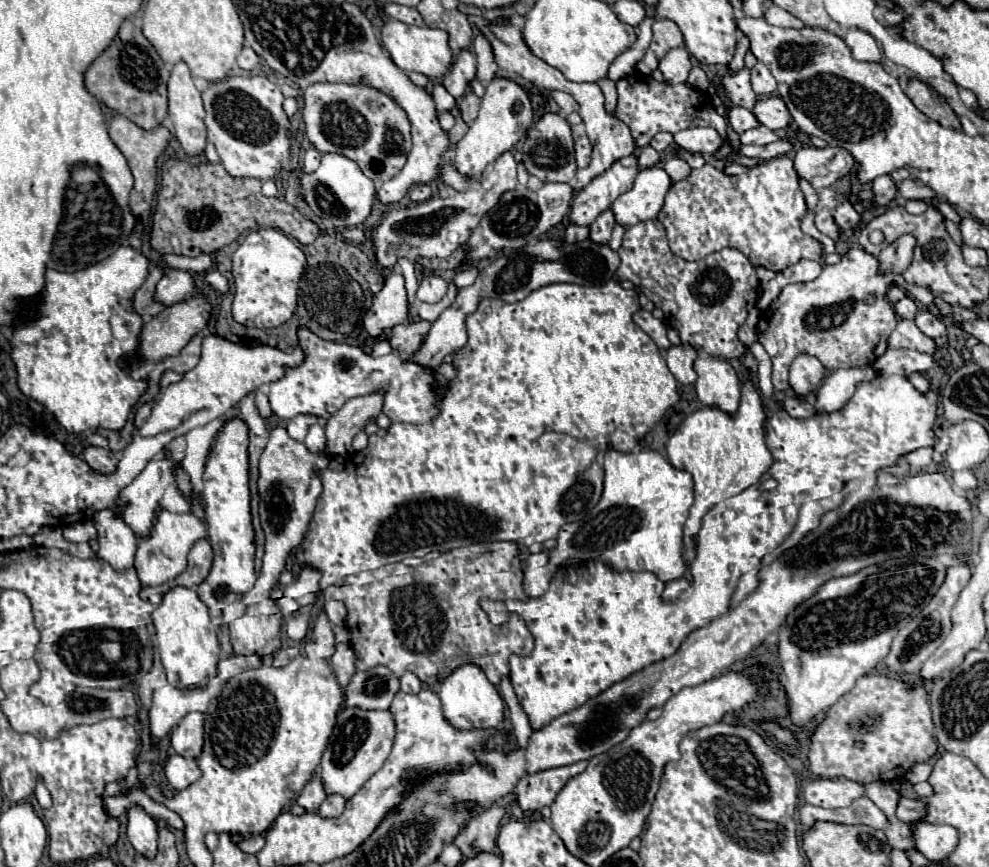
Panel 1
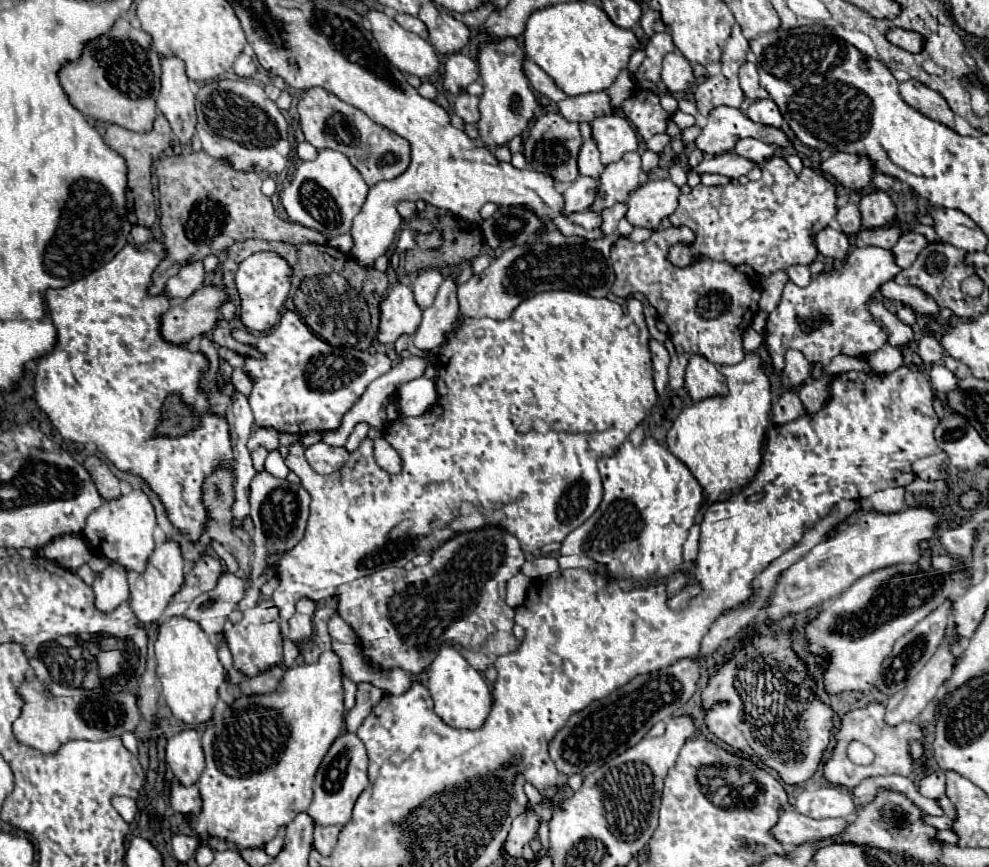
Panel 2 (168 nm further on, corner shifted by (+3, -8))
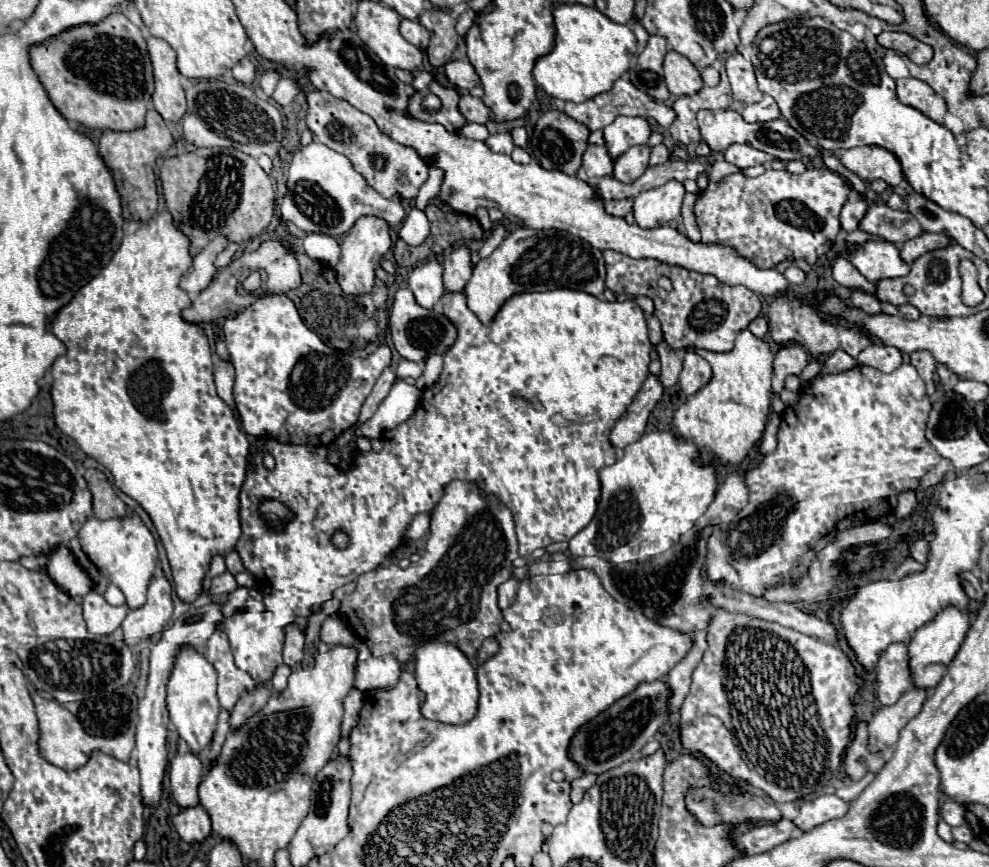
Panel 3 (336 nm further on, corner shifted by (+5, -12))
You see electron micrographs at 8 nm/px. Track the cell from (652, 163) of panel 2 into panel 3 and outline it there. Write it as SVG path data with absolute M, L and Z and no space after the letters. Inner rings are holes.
M658 144L658 146L652 148L652 154L650 154L650 166L664 164L668 158L670 158L670 150L668 150L664 144Z

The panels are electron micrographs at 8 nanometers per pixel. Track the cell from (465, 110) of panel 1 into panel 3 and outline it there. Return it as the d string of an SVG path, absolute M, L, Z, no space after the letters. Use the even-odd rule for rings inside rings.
M464 92L460 96L458 102L460 114L468 120L468 122L476 122L476 124L486 124L490 120L490 108L486 108L486 104L480 98L470 96L468 92Z

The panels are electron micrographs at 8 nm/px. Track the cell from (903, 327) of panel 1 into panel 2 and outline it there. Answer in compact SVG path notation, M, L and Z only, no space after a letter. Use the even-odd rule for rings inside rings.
M878 298L868 300L868 310L870 310L872 318L876 320L876 324L880 324L880 328L884 328L884 332L888 334L888 342L890 342L892 346L904 346L904 344L908 344L908 342L914 338L912 328L906 326L906 324L902 324L902 322L882 304L882 300L878 300Z

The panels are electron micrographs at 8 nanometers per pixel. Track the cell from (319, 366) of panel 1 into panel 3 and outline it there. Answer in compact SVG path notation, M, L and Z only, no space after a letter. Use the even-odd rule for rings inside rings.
M284 294L262 298L236 318L226 318L222 332L232 358L232 366L236 370L234 400L238 406L238 414L242 416L242 426L246 434L256 438L272 438L286 444L332 444L346 428L356 424L362 402L380 378L382 370L390 366L392 358L390 348L386 344L382 344L368 358L354 358L350 354L342 354L336 348L326 346L312 330L304 326L294 302Z

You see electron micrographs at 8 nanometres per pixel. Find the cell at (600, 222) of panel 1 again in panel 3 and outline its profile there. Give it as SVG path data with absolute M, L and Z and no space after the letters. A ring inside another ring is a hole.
M610 200L604 204L604 208L610 216L626 216L632 210L632 200Z

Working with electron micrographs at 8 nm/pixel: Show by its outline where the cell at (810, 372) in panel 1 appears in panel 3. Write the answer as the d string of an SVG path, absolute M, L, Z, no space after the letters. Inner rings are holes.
M784 346L778 350L774 358L774 376L772 376L772 386L774 386L774 402L778 402L778 394L784 390L784 380L786 376L800 376L802 370L808 366L808 354L802 346Z

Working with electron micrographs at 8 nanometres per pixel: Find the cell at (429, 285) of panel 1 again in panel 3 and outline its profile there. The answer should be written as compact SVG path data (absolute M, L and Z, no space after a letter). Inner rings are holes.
M436 260L416 266L408 278L408 286L422 308L434 308L444 294L442 266Z

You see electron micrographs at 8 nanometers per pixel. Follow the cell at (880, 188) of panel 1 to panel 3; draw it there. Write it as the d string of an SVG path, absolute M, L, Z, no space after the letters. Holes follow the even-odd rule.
M872 204L860 222L860 230L882 236L894 244L902 244L922 234L922 226L910 212L892 210L886 204Z

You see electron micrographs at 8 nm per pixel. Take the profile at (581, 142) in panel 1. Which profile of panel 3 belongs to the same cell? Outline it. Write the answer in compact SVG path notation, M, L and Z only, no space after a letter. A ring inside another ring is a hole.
M588 144L586 152L584 152L584 160L582 160L582 168L586 170L586 174L590 178L602 178L602 176L610 176L612 174L612 158L608 156L606 146L596 146L596 144Z

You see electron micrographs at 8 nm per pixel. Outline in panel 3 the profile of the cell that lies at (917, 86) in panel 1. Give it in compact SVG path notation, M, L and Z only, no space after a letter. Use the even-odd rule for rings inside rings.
M904 78L896 82L896 94L898 100L906 106L912 106L926 114L930 120L944 124L946 116L946 102L942 96L938 96L926 82L916 78Z

